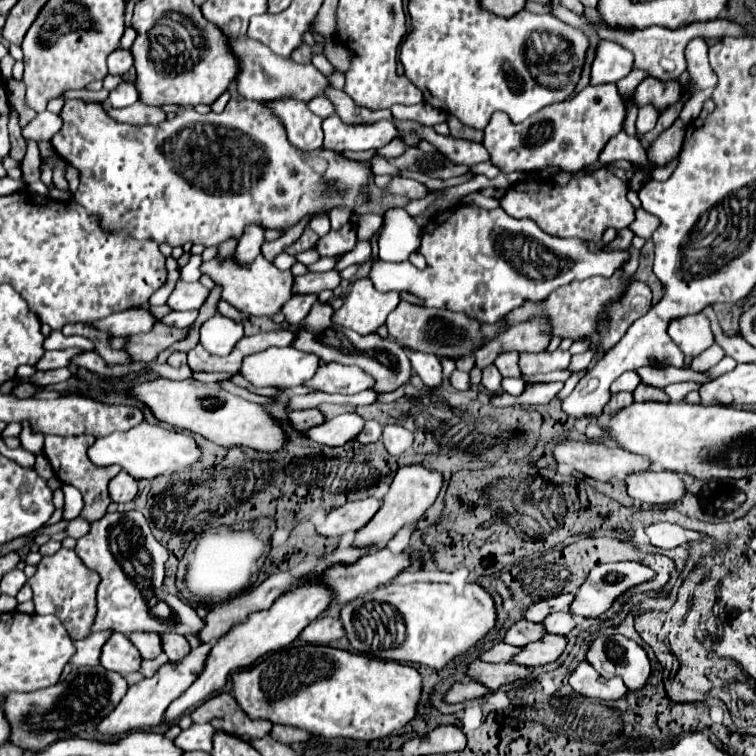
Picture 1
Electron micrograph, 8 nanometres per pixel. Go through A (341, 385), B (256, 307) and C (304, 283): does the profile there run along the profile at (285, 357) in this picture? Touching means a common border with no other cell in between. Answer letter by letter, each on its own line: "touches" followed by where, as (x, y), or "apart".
A: touches (313, 376)
B: apart
C: apart

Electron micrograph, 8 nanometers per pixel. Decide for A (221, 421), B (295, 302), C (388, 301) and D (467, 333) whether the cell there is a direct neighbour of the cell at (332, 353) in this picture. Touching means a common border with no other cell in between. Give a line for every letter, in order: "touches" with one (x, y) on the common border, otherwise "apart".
A: apart
B: touches (308, 313)
C: touches (349, 328)
D: touches (397, 341)

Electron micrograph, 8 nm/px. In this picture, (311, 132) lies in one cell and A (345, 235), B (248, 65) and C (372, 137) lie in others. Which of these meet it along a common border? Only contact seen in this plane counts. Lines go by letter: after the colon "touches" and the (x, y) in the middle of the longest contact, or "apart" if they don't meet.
A: apart
B: touches (287, 98)
C: touches (323, 133)

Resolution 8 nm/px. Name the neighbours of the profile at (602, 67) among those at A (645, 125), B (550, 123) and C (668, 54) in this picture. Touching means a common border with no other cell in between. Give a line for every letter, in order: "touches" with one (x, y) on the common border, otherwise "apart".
A: apart
B: touches (603, 84)
C: touches (623, 47)

